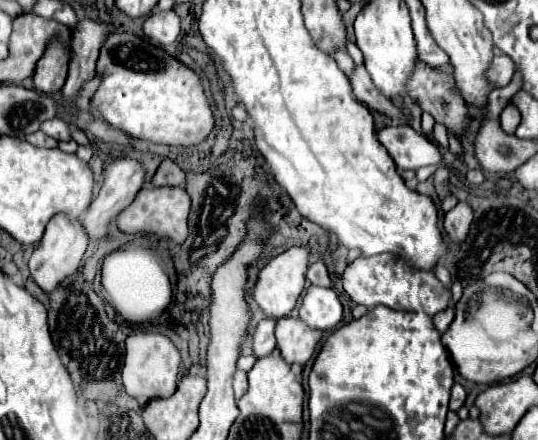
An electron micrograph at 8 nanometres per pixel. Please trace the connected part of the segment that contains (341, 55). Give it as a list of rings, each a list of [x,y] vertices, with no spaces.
[[[344,49],[334,51],[334,59],[336,59],[336,63],[340,65],[340,69],[342,69],[346,75],[352,73],[352,65],[354,65],[354,61],[352,61],[352,57],[350,57]]]

